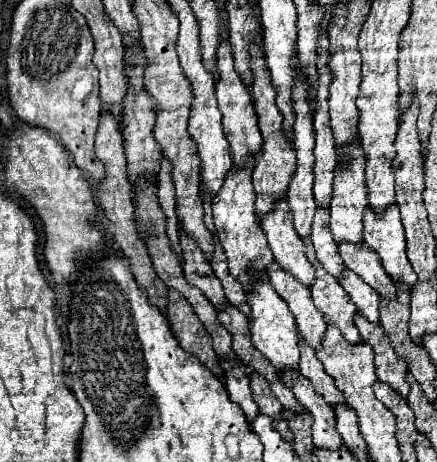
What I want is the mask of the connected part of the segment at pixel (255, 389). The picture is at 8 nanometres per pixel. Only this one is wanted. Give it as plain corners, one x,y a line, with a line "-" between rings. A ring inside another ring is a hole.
251,372
251,392
253,392
253,400
259,406
259,412
265,416
273,418
273,428
281,434
281,438
293,442
293,432
289,430
285,418
283,418
283,406
281,402
273,396
267,380
263,376
259,376
257,372

